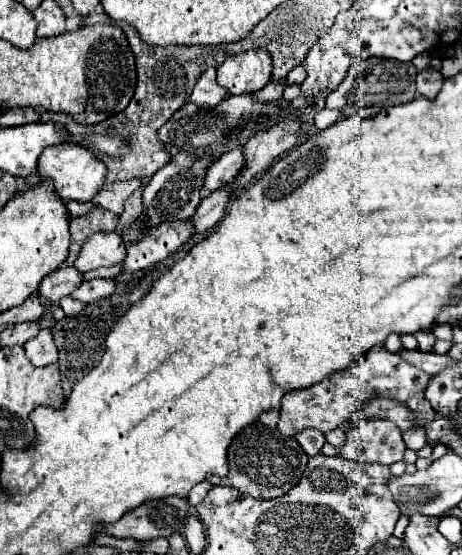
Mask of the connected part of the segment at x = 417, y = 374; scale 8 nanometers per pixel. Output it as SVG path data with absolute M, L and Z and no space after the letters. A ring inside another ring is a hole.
M374 346L364 356L364 360L356 362L356 366L352 366L340 374L334 374L332 380L324 380L316 386L304 388L304 390L288 392L288 396L282 398L278 430L284 436L296 436L298 432L302 432L306 428L316 428L316 430L326 434L326 432L342 426L346 420L350 420L350 416L366 400L376 398L376 396L386 396L398 404L406 404L410 414L414 416L414 420L418 424L432 422L436 412L432 410L428 400L424 398L424 390L426 390L430 378L432 378L430 374L404 362L398 354L388 352L384 346Z

